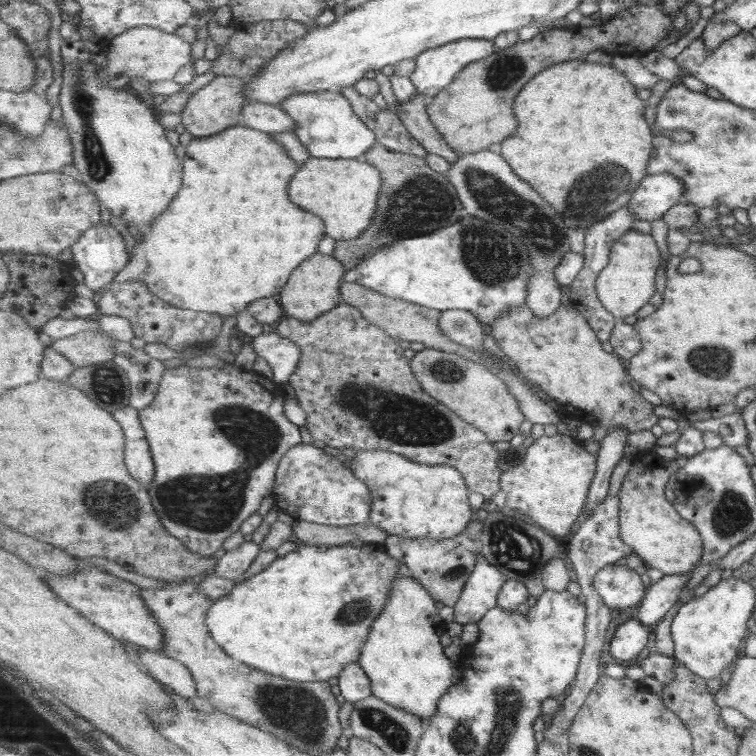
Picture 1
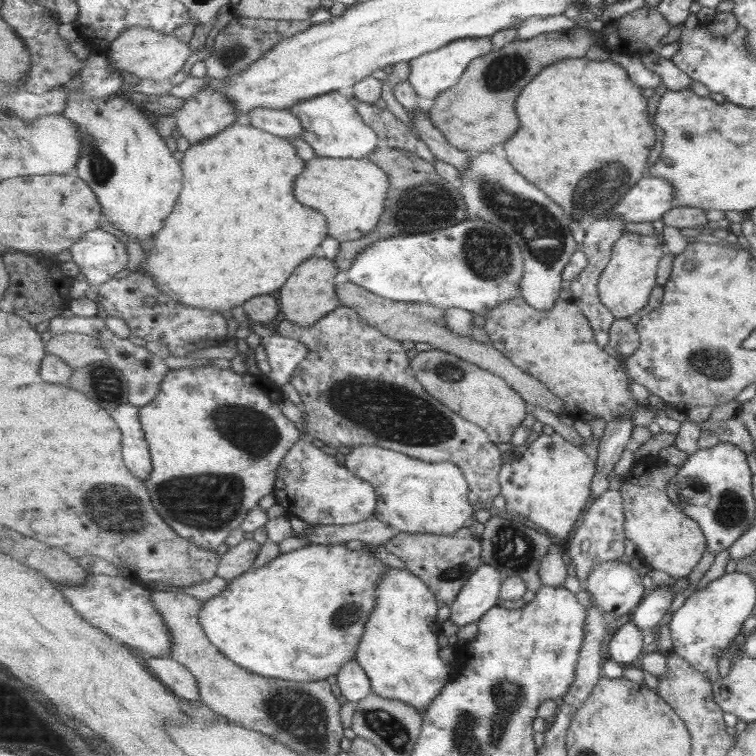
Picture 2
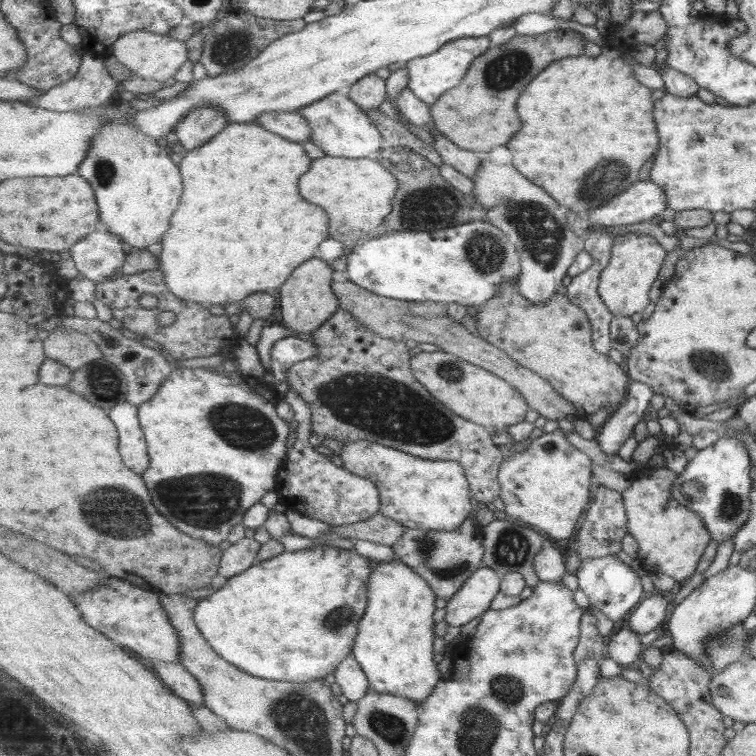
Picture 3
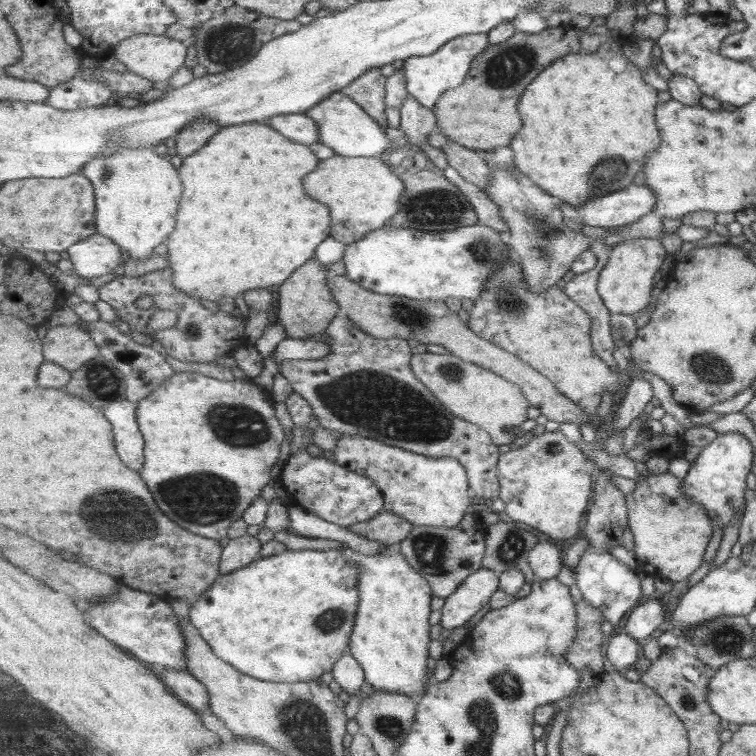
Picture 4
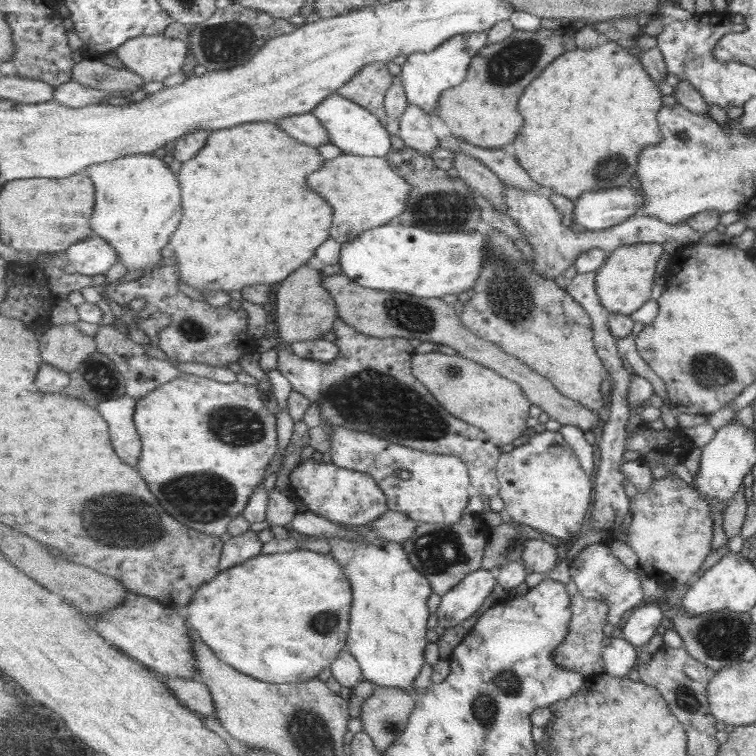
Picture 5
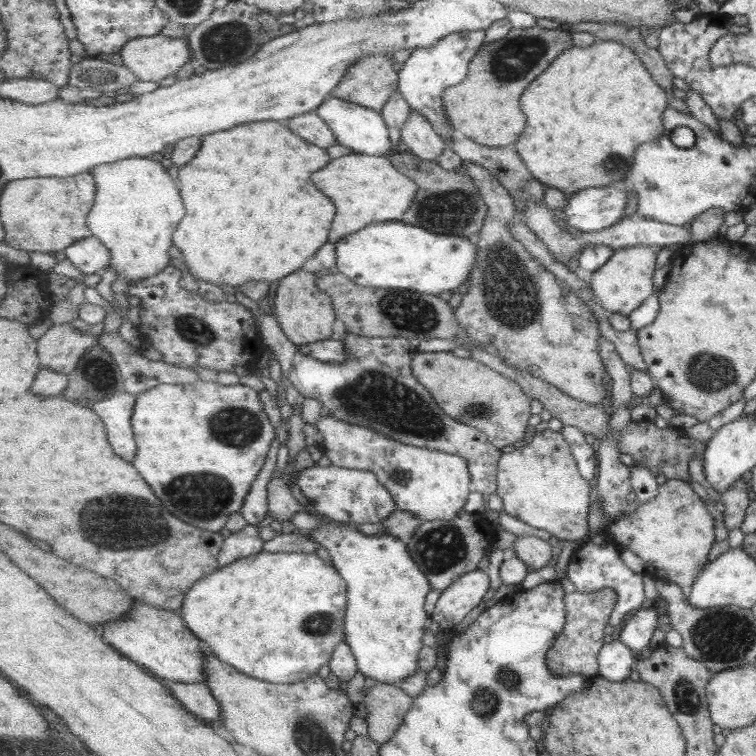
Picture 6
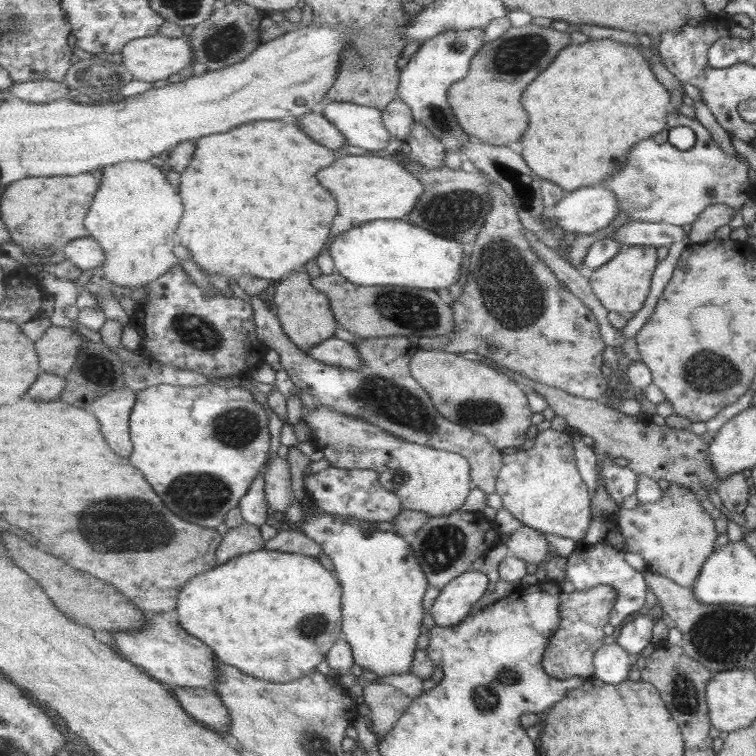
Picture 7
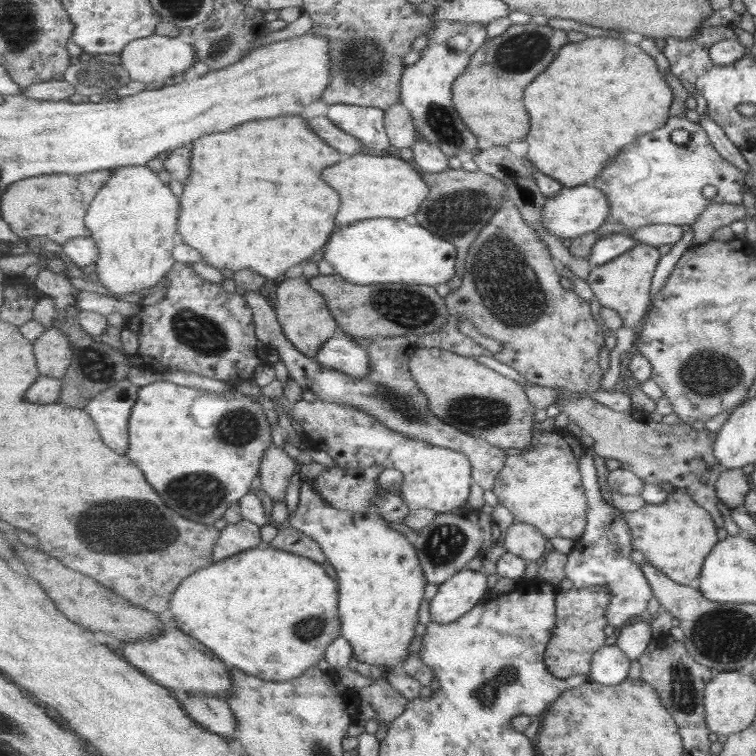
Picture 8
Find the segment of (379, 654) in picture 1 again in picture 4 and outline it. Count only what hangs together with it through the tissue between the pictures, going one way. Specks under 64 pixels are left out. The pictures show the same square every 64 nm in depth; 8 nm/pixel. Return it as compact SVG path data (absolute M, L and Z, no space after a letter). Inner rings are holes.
M381 543L381 553L365 554L349 545L341 552L351 564L361 568L361 606L357 609L349 653L359 661L366 682L375 691L403 693L418 699L428 688L429 618L432 585L414 569L396 545Z

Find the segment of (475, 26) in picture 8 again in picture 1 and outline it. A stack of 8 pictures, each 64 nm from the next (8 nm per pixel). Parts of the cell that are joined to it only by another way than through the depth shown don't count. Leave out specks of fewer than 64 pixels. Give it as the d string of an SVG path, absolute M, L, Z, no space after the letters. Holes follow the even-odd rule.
M461 39L449 44L444 44L439 48L422 52L417 58L415 72L410 76L413 84L417 86L418 92L423 96L435 97L443 88L453 84L465 67L477 60L486 59L495 54L497 50L494 40L487 39Z

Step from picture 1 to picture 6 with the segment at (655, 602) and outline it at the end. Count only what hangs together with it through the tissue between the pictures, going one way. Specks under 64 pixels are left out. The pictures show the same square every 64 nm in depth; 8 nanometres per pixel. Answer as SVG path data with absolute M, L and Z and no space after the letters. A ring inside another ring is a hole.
M652 605L640 611L634 612L629 620L624 622L624 626L616 636L623 641L632 652L641 653L643 648L647 648L652 641L652 635L661 619L657 617L659 611Z

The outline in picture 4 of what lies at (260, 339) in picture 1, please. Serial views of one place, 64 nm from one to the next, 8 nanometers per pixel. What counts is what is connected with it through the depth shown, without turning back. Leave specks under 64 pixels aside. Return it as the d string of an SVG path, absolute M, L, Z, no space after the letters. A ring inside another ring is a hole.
M285 338L279 342L274 350L273 357L278 367L285 359L315 360L325 358L331 354L331 345L316 339Z

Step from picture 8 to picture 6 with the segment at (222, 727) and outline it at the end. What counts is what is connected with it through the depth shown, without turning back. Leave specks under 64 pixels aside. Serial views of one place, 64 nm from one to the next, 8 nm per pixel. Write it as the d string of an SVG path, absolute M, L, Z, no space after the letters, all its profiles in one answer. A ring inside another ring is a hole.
M169 680L167 688L180 700L184 707L204 722L219 722L223 719L223 709L219 700L205 684L180 684Z

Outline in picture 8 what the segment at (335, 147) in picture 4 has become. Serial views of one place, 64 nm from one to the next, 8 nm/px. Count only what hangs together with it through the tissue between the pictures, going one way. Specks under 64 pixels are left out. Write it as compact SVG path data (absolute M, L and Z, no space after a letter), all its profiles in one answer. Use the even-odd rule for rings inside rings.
M332 104L327 117L341 130L359 137L369 149L385 151L391 144L384 123L385 110L382 108Z

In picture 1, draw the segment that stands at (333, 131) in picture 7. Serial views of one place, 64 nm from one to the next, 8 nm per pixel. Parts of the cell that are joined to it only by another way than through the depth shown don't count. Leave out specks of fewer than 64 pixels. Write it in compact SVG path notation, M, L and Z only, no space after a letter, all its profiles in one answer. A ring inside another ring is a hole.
M253 102L245 104L242 112L244 125L268 132L281 134L281 132L293 132L295 119L285 112L283 107L265 104L265 102Z

